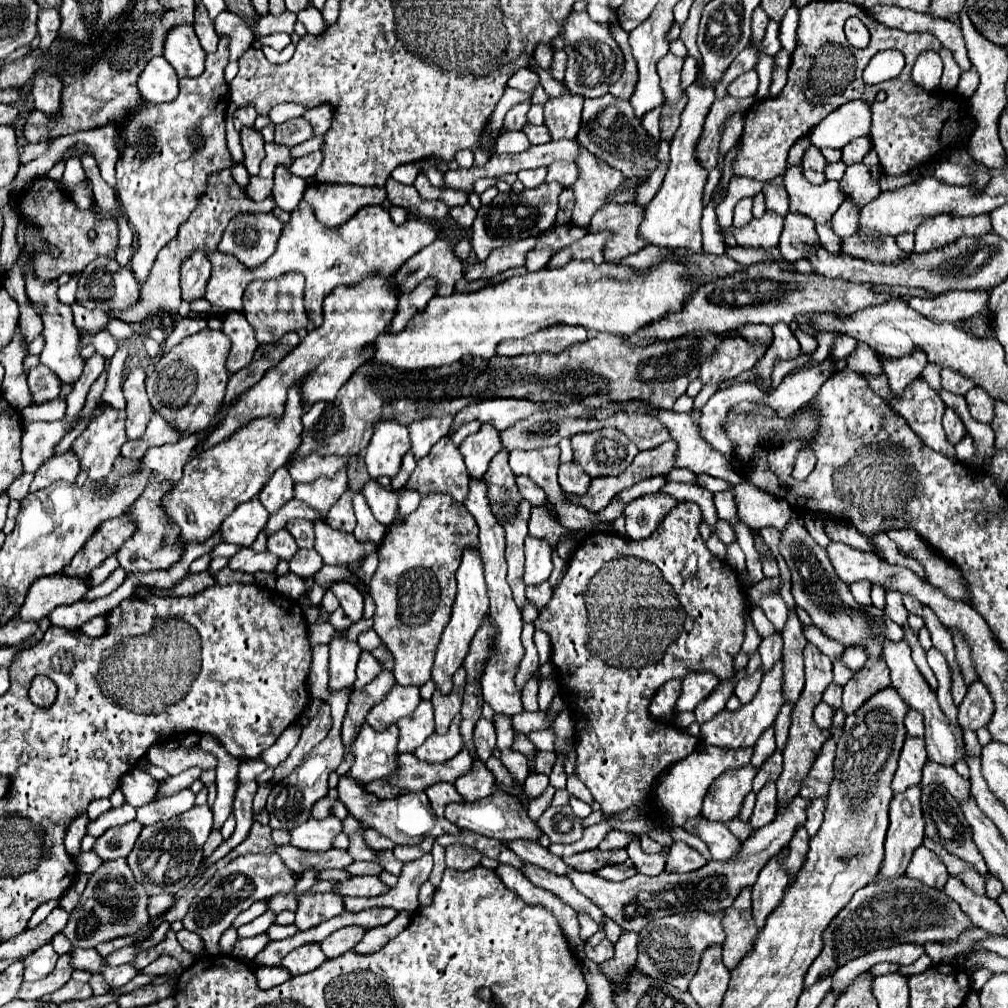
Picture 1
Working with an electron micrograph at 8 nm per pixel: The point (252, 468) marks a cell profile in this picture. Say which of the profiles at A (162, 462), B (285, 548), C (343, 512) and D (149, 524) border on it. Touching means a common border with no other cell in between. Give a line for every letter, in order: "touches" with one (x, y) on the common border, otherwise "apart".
A: touches (182, 470)
B: apart
C: apart
D: touches (170, 519)

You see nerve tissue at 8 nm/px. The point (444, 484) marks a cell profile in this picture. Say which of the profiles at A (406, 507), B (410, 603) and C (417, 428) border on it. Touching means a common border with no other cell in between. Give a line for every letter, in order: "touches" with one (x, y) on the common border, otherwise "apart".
A: touches (413, 490)
B: touches (446, 494)
C: touches (430, 449)

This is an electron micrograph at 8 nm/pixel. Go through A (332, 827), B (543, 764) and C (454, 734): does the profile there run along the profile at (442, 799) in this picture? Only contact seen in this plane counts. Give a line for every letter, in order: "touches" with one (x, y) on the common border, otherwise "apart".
A: apart
B: apart
C: apart

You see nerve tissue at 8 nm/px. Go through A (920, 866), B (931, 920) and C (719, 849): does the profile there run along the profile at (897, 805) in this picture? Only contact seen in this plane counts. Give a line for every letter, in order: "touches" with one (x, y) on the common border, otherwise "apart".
A: touches (911, 856)
B: touches (890, 877)
C: apart

